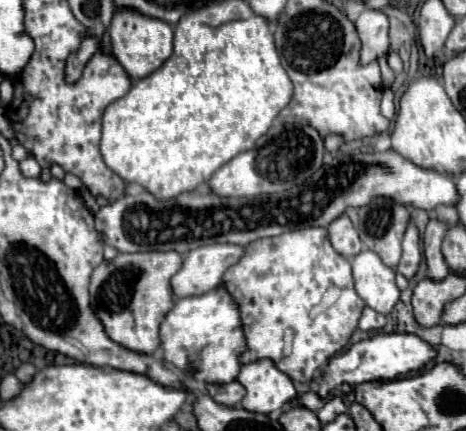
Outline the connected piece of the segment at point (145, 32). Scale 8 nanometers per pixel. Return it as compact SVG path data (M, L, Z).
M120 10L114 14L108 32L112 38L112 54L122 64L130 80L140 80L152 74L172 54L172 26L162 20L148 18L132 10Z

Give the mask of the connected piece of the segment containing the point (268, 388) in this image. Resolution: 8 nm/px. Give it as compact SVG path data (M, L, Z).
M258 360L242 366L236 382L240 382L246 390L240 404L250 412L270 414L296 396L292 380L270 360Z

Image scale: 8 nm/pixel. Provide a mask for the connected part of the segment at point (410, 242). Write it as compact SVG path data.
M408 224L408 230L404 234L404 242L402 242L402 258L398 262L398 272L404 276L404 278L412 278L418 270L418 264L420 264L420 234L418 234L418 228L416 224Z

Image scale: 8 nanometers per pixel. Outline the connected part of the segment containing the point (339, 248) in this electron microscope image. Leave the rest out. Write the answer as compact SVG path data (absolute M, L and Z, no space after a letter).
M346 214L342 218L336 218L328 226L328 236L330 236L334 250L338 254L342 254L344 258L352 258L362 250L362 242L358 238L358 232L354 230L354 226Z

